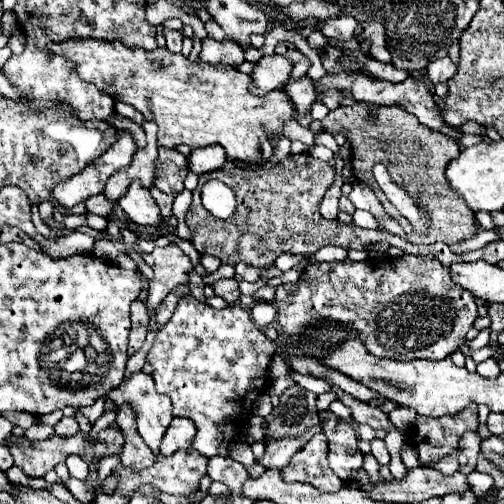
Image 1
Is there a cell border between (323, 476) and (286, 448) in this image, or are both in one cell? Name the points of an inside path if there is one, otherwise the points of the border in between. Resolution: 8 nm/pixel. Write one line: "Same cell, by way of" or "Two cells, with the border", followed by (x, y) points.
Two cells, with the border (281, 471), (286, 466), (288, 466), (289, 461), (292, 460), (296, 452), (299, 452), (302, 448), (304, 448), (304, 446), (316, 434), (322, 432)

